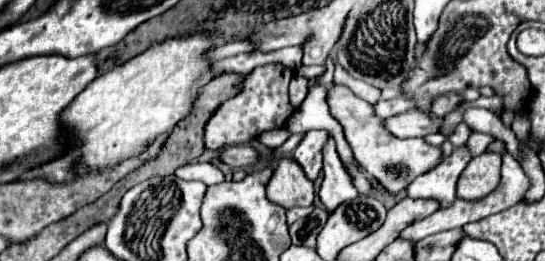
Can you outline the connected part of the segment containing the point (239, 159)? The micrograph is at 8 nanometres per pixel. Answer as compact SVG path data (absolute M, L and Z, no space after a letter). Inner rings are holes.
M230 146L226 150L222 150L220 154L220 162L232 166L232 168L242 168L248 166L252 162L256 162L256 150L250 146Z

